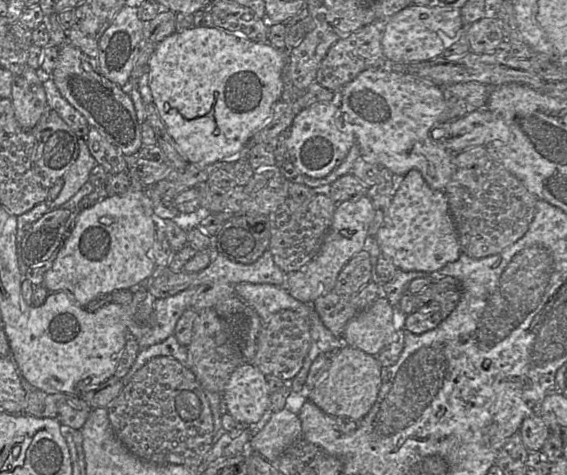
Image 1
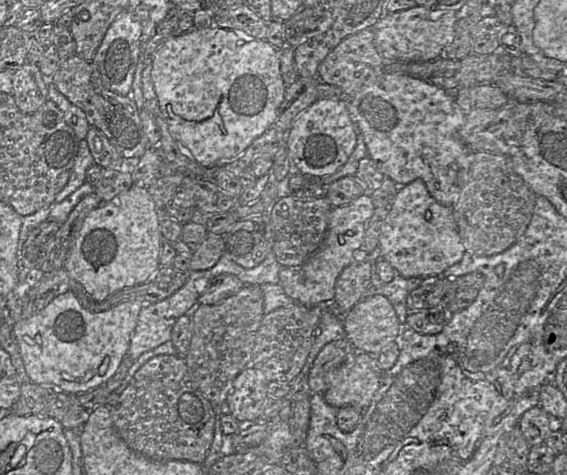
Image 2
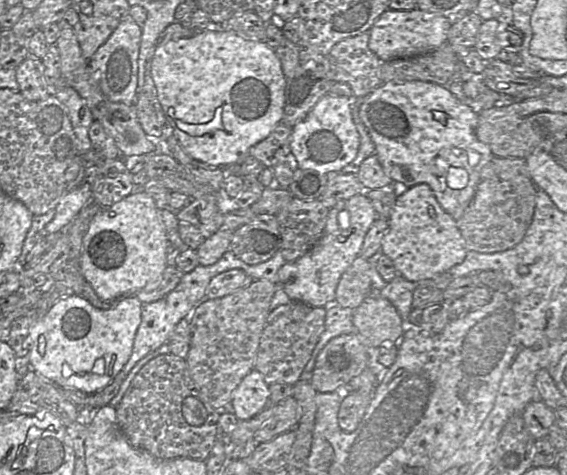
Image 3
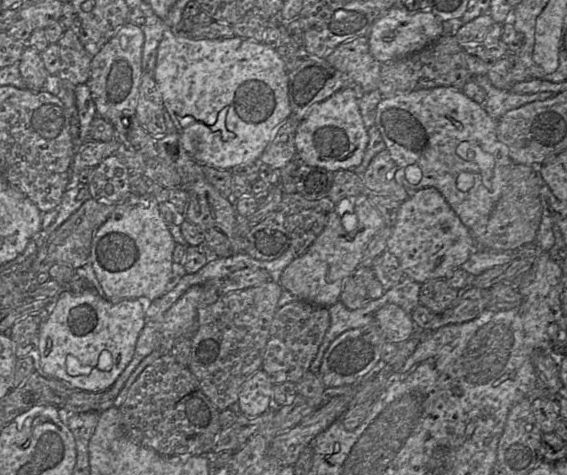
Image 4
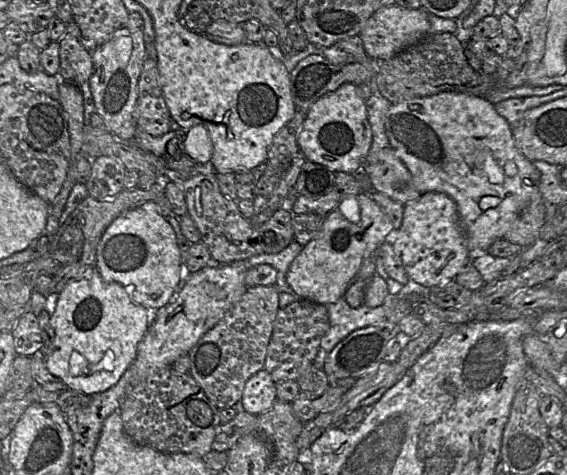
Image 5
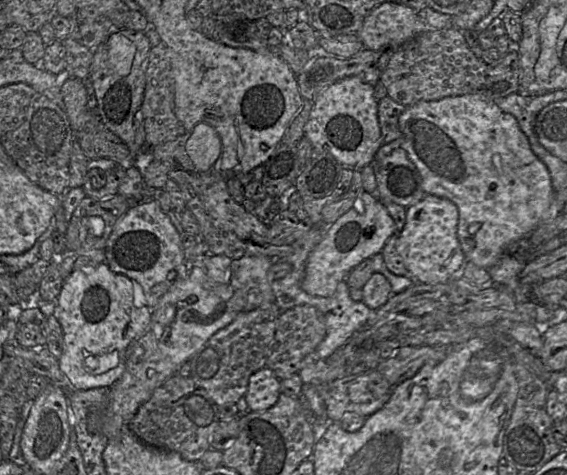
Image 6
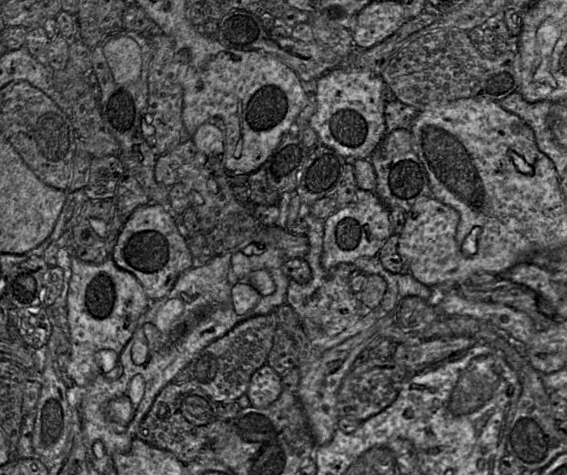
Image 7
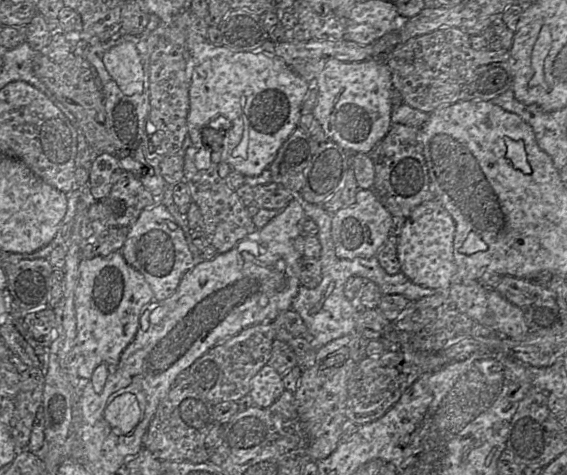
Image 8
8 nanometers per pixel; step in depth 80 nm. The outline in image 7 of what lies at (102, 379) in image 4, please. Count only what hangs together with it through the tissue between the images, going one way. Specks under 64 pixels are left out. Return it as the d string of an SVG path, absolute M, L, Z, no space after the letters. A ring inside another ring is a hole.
M72 255L71 269L72 276L67 294L71 354L66 366L66 374L75 385L85 388L98 374L103 374L108 379L115 379L120 376L118 365L120 353L132 338L140 317L146 312L151 301L138 279L132 273L119 268L112 257L101 264L92 264L83 262Z

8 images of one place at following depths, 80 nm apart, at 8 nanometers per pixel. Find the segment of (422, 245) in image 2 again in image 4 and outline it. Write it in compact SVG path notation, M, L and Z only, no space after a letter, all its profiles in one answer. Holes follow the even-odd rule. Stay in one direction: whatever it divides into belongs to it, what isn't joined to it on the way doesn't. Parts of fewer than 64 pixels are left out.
M435 187L411 192L409 198L401 202L387 241L387 251L398 259L404 277L419 284L445 280L461 268L474 250L475 242L469 229Z

